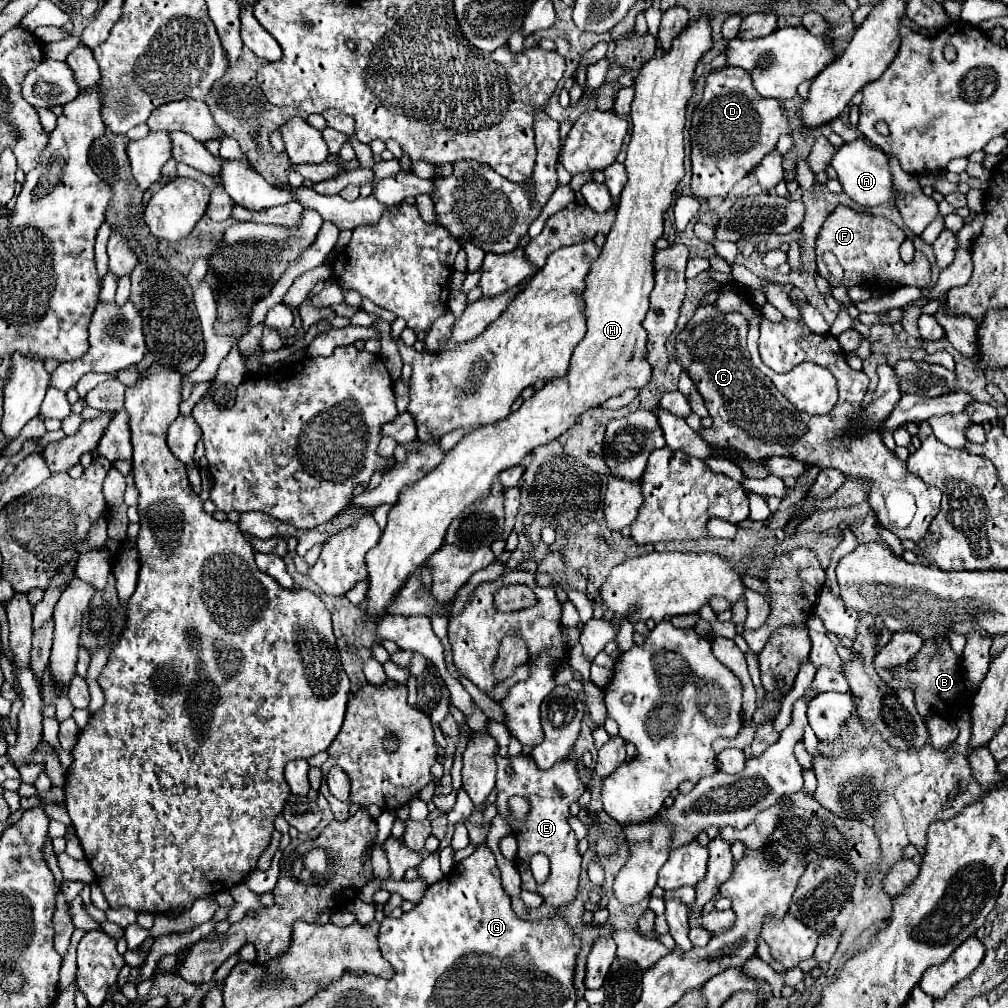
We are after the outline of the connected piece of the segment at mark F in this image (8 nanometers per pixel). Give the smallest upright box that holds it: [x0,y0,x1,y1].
[815,206,931,290]

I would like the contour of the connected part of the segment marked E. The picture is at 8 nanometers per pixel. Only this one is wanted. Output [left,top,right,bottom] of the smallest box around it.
[495,750,587,908]

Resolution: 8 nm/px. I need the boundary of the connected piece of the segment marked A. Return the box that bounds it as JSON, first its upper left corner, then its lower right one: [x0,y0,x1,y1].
[831,140,895,206]

